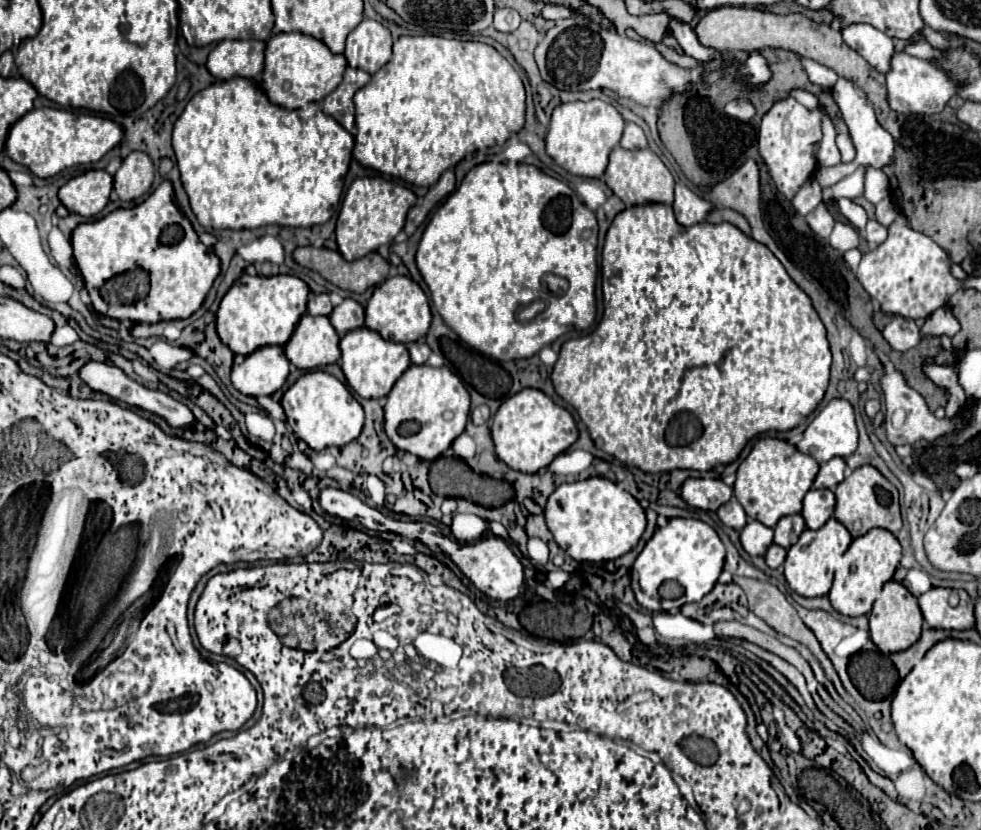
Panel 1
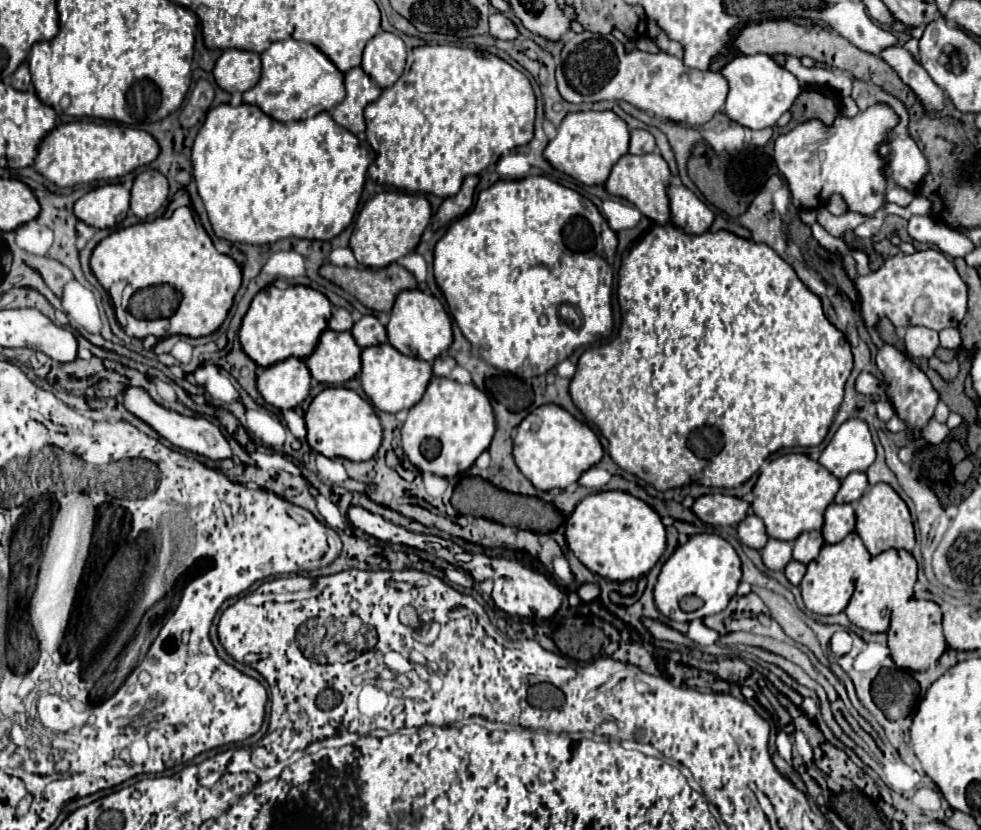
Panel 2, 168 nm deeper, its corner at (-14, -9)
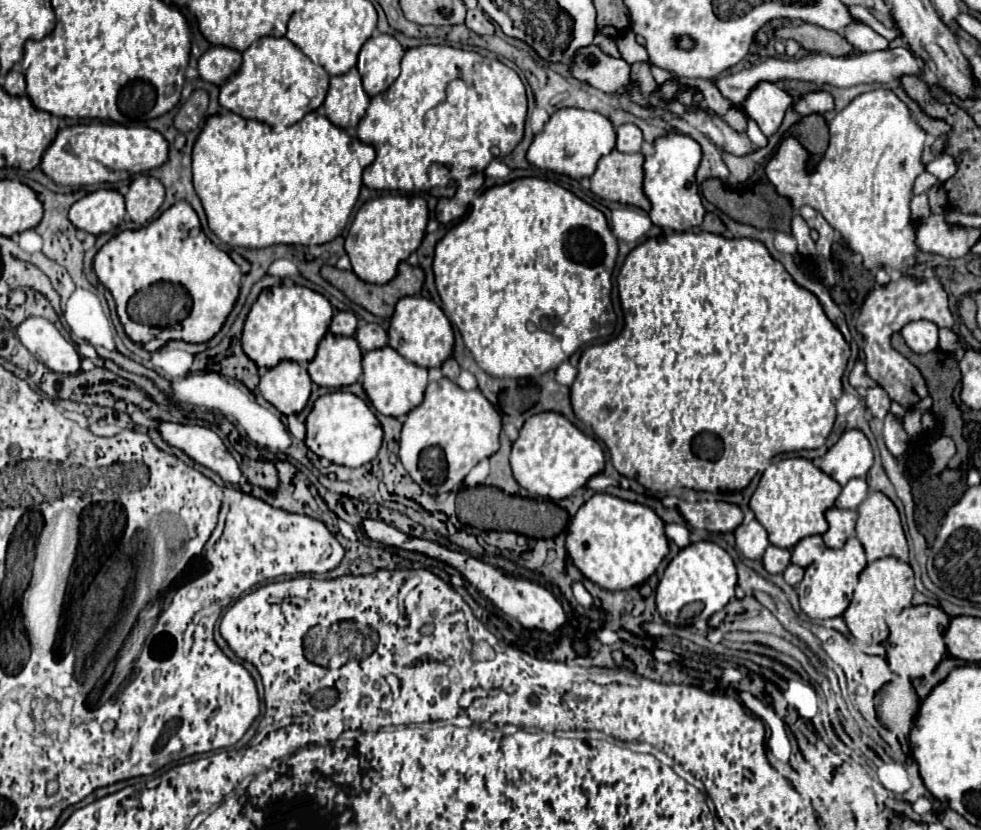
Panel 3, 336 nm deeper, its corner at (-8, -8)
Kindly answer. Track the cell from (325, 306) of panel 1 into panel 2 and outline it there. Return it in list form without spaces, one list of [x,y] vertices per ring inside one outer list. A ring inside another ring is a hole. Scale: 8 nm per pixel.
[[[335,308],[331,320],[329,320],[329,330],[335,330],[335,332],[345,332],[345,330],[351,330],[353,328],[353,318],[351,314],[345,310],[345,308]]]

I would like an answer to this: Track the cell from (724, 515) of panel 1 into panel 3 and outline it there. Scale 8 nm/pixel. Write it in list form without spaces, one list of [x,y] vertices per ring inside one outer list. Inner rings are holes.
[[[753,519],[749,523],[741,523],[735,529],[735,541],[737,541],[737,549],[747,559],[759,559],[769,545],[767,531],[757,519]]]

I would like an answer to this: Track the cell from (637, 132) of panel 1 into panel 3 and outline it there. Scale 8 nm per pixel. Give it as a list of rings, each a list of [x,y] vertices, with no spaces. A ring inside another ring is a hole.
[[[621,125],[617,127],[617,151],[621,153],[639,153],[643,145],[643,135],[637,125]]]

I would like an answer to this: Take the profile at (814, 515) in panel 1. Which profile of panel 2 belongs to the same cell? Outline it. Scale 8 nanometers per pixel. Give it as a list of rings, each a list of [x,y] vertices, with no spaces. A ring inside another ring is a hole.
[[[831,504],[825,512],[823,538],[827,544],[841,542],[847,534],[855,530],[855,512],[851,504]]]

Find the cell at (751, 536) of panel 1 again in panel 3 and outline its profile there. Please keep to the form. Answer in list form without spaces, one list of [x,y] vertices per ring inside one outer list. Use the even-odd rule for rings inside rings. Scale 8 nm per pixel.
[[[769,545],[763,553],[763,567],[769,571],[769,573],[783,573],[785,567],[789,565],[789,559],[791,559],[791,551],[789,549],[781,549],[781,547],[775,547],[775,545]]]

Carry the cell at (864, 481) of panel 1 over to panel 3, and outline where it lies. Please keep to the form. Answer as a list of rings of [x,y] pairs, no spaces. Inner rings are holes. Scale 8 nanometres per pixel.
[[[881,491],[871,493],[857,509],[857,537],[865,549],[867,561],[877,561],[881,557],[897,557],[901,561],[907,561],[909,557],[909,547],[907,547],[907,539],[901,527],[901,517],[897,507],[893,505],[893,501],[883,495]]]

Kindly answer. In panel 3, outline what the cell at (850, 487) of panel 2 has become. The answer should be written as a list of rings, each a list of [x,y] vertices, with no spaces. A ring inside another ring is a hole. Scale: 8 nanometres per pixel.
[[[849,479],[849,483],[841,489],[841,495],[837,497],[835,507],[839,507],[839,509],[857,509],[865,497],[867,497],[865,479]]]

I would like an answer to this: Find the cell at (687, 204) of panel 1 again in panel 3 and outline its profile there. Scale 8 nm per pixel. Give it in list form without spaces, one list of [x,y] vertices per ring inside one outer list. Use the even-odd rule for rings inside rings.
[[[669,133],[667,137],[657,139],[655,155],[645,157],[645,195],[651,201],[649,217],[659,227],[669,227],[673,231],[687,231],[699,227],[703,223],[705,207],[701,203],[697,183],[695,183],[695,169],[701,161],[701,147],[687,135]]]

